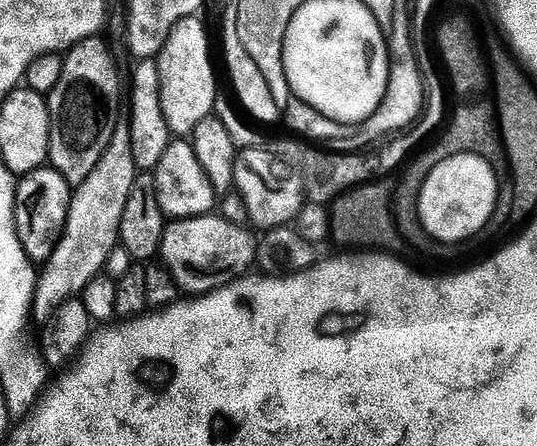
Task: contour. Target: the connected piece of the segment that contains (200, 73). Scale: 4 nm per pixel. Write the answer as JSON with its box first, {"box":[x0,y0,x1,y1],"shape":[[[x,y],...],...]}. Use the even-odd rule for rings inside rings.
{"box":[157,17,217,135],"shape":[[[202,17],[186,18],[173,28],[165,40],[157,65],[161,84],[161,112],[165,112],[167,127],[172,135],[194,135],[197,124],[212,117],[217,91],[215,91],[215,66],[211,63],[211,42],[203,27]]]}

